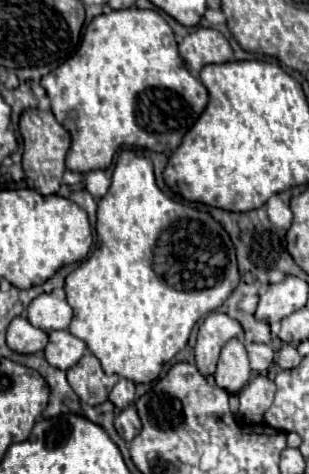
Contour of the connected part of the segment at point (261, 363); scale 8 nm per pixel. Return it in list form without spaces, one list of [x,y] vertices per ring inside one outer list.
[[[248,344],[246,350],[248,350],[252,370],[258,374],[264,374],[268,370],[268,366],[272,364],[272,358],[274,358],[272,348],[268,344]]]

